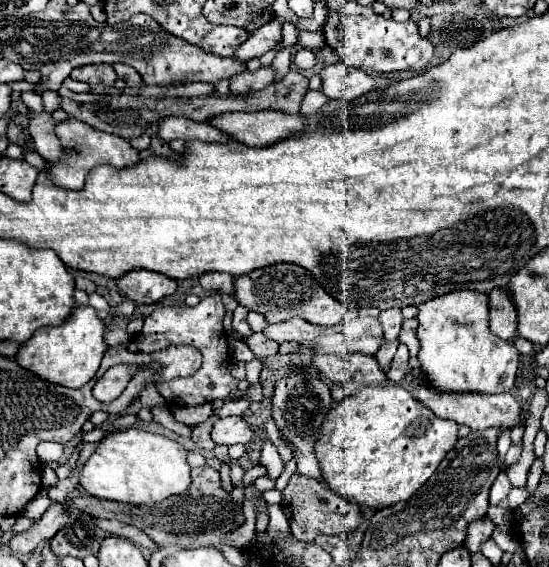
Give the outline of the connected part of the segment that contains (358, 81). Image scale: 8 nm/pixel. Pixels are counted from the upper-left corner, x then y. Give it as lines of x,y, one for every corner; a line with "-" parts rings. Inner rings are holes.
342,61
336,65
324,67
320,71
320,77
322,77
324,95
340,101
356,101
362,95
368,95
372,91
382,91
388,85
396,83
396,79
372,77
362,69
346,67

